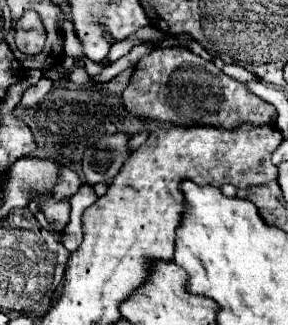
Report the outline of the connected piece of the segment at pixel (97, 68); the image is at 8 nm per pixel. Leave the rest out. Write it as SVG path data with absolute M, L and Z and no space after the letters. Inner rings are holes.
M84 58L83 61L86 63L85 64L86 72L92 77L92 83L94 85L101 84L101 83L96 83L96 81L94 81L94 77L98 77L98 75L100 75L100 73L102 73L102 71L104 71L104 69L106 69L106 67L108 67L108 65L110 64L106 63L104 64L102 62L96 63L88 58Z

